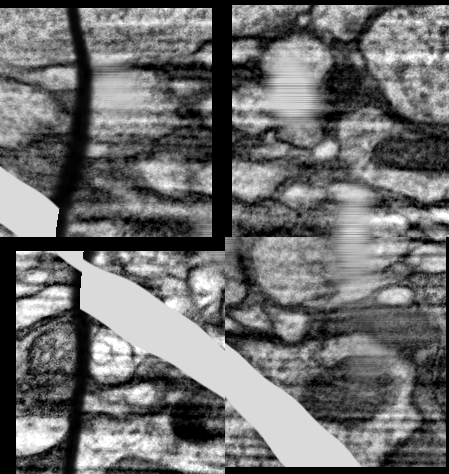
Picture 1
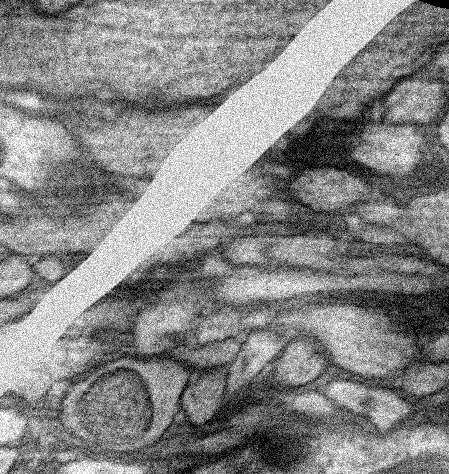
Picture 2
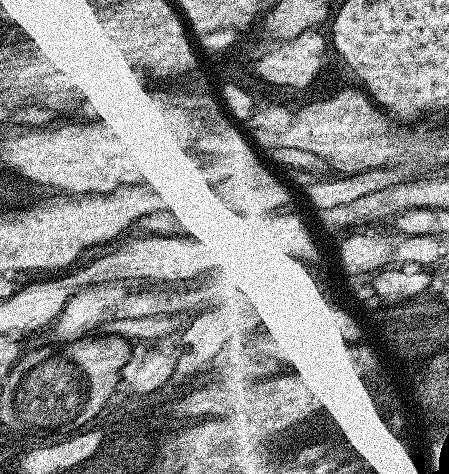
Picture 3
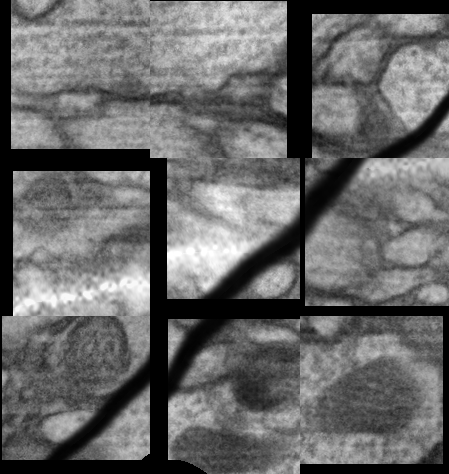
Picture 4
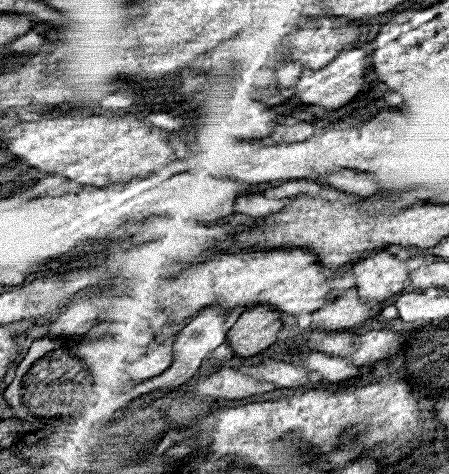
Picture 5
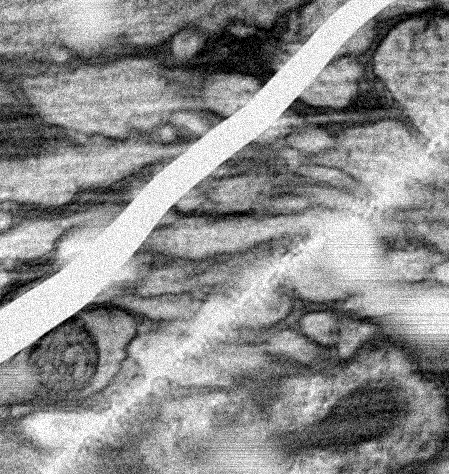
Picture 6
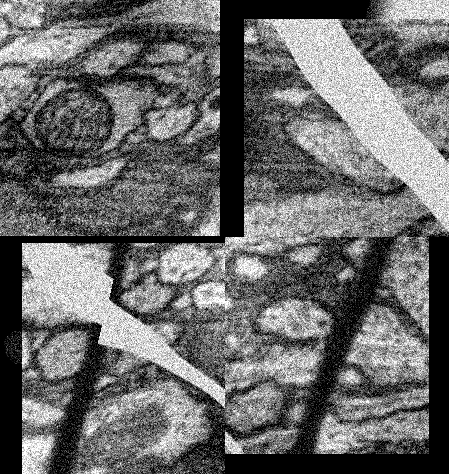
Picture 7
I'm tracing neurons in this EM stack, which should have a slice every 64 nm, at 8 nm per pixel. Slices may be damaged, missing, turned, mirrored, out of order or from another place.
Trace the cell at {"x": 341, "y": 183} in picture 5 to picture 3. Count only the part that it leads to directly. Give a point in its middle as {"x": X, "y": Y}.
{"x": 294, "y": 157}

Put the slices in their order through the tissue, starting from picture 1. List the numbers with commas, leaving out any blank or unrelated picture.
1, 4, 2, 6, 3, 7, 5

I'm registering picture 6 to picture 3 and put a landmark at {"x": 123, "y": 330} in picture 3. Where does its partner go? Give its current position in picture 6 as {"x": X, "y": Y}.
{"x": 129, "y": 307}

